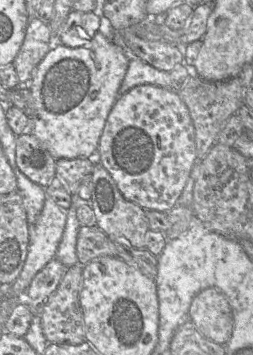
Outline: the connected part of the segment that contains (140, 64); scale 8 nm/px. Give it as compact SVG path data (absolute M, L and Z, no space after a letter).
M130 57L125 76L118 91L118 97L133 87L143 84L171 89L169 72L156 69L139 57Z

